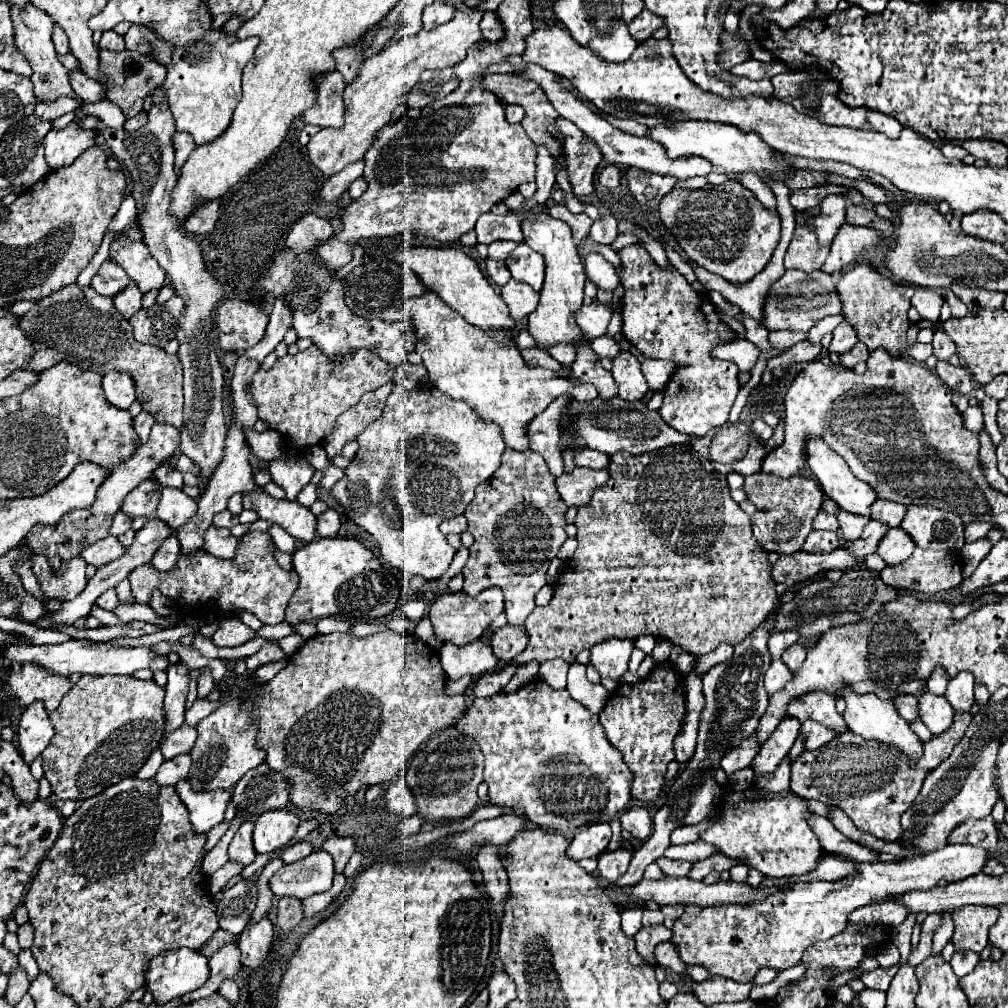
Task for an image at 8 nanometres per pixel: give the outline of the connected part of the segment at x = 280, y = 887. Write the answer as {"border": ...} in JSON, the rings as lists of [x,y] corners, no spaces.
{"border":[[[317,850],[303,860],[279,868],[271,876],[269,888],[275,896],[295,896],[305,900],[313,894],[329,890],[333,876],[333,860],[327,852]]]}

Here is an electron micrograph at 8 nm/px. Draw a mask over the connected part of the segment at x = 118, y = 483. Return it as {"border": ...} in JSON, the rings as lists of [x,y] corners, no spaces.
{"border":[[[155,424],[151,430],[151,436],[145,444],[139,446],[137,454],[131,456],[129,460],[125,460],[119,468],[115,468],[105,482],[99,486],[95,502],[91,508],[85,510],[71,510],[67,512],[59,524],[55,526],[45,526],[45,524],[35,524],[35,528],[29,530],[29,536],[25,536],[25,544],[29,548],[33,548],[33,552],[45,552],[49,566],[53,568],[53,572],[61,572],[61,568],[65,568],[65,564],[79,556],[87,544],[95,544],[97,540],[109,536],[109,524],[113,522],[113,516],[121,510],[121,504],[125,500],[125,496],[143,480],[153,476],[153,470],[167,462],[177,450],[179,450],[179,428],[173,428],[171,424]]]}

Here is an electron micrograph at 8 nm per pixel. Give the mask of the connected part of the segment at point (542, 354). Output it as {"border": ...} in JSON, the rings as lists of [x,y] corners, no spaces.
{"border":[[[529,348],[529,350],[521,350],[521,356],[527,360],[529,366],[541,366],[541,368],[549,369],[554,373],[559,372],[564,366],[551,358],[545,350],[537,350],[537,348]]]}

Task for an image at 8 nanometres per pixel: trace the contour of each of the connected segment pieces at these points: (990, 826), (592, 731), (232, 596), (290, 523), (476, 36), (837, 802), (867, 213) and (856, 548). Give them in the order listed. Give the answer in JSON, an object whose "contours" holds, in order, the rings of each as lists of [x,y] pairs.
{"contours":[[[[991,816],[989,820],[965,820],[947,838],[947,844],[973,844],[989,848],[989,852],[993,852],[997,842],[999,842],[999,832]]],[[[533,680],[529,684],[525,684],[523,688],[519,688],[517,692],[511,692],[511,694],[505,694],[505,692],[499,692],[495,694],[493,698],[475,698],[471,700],[471,704],[467,706],[465,710],[465,716],[461,716],[461,720],[455,722],[455,726],[459,730],[463,730],[465,734],[471,734],[483,754],[485,754],[485,782],[489,784],[489,798],[495,806],[501,806],[505,810],[515,810],[515,808],[523,808],[527,818],[541,826],[541,828],[547,828],[547,830],[557,830],[557,832],[563,832],[563,834],[571,834],[575,832],[579,826],[589,826],[589,824],[595,824],[595,822],[611,822],[613,816],[625,812],[631,804],[631,794],[629,794],[629,784],[633,780],[633,774],[629,772],[629,768],[625,766],[623,758],[621,758],[621,752],[617,752],[617,748],[613,748],[599,724],[599,716],[589,712],[585,706],[581,706],[579,702],[575,702],[569,692],[563,688],[563,690],[553,690],[547,682],[543,680]]],[[[249,532],[239,540],[237,556],[223,560],[207,552],[195,552],[193,556],[181,554],[179,564],[171,572],[159,572],[151,564],[139,566],[129,574],[133,596],[139,604],[147,604],[153,590],[159,590],[179,608],[189,608],[195,614],[219,614],[247,610],[255,614],[263,624],[281,624],[285,620],[285,608],[291,594],[297,590],[297,572],[283,570],[273,556],[273,540],[267,532]]],[[[257,488],[257,492],[243,496],[243,508],[255,510],[259,518],[279,524],[285,532],[289,532],[299,542],[307,544],[317,538],[315,532],[317,518],[309,508],[301,506],[299,502],[275,500],[271,494],[267,494],[265,488]]],[[[455,12],[453,20],[447,22],[445,26],[437,26],[435,30],[427,32],[427,30],[421,30],[417,36],[409,38],[409,40],[401,40],[401,42],[393,42],[391,46],[385,48],[385,52],[381,52],[379,56],[373,56],[369,60],[365,60],[361,64],[361,68],[357,70],[357,76],[353,82],[349,82],[345,86],[345,126],[335,130],[335,128],[325,128],[325,130],[319,130],[307,144],[307,150],[309,150],[309,160],[311,164],[323,174],[323,176],[333,176],[337,172],[341,172],[347,164],[353,164],[357,160],[363,160],[363,154],[365,150],[369,148],[369,144],[373,142],[375,138],[375,132],[379,128],[383,128],[385,124],[391,122],[391,114],[393,110],[399,106],[399,104],[405,104],[405,96],[409,94],[409,90],[417,84],[419,76],[423,70],[445,70],[445,68],[453,68],[459,60],[463,60],[467,56],[467,50],[469,46],[473,46],[477,40],[481,40],[481,30],[479,30],[479,20],[481,20],[481,14],[463,14],[463,12]]],[[[957,710],[953,728],[925,742],[923,756],[917,760],[917,764],[909,764],[909,760],[905,760],[897,748],[883,746],[877,740],[861,740],[861,736],[853,732],[843,732],[819,750],[805,750],[793,762],[791,790],[799,796],[821,800],[827,806],[843,810],[861,832],[885,842],[897,842],[903,836],[899,822],[901,814],[909,808],[909,804],[913,804],[917,792],[921,792],[927,772],[951,756],[951,750],[961,742],[961,736],[965,736],[965,728],[969,726],[971,718],[971,712]]],[[[845,196],[845,198],[847,198],[847,222],[851,222],[855,226],[865,226],[867,222],[871,222],[875,218],[871,200],[865,200],[865,206],[853,206],[849,196]]],[[[871,520],[865,526],[861,538],[855,540],[855,542],[845,542],[843,548],[847,548],[855,558],[865,558],[865,556],[869,556],[869,554],[873,554],[877,550],[879,540],[883,538],[885,532],[887,532],[887,528],[883,524],[879,524],[877,520]]]]}

